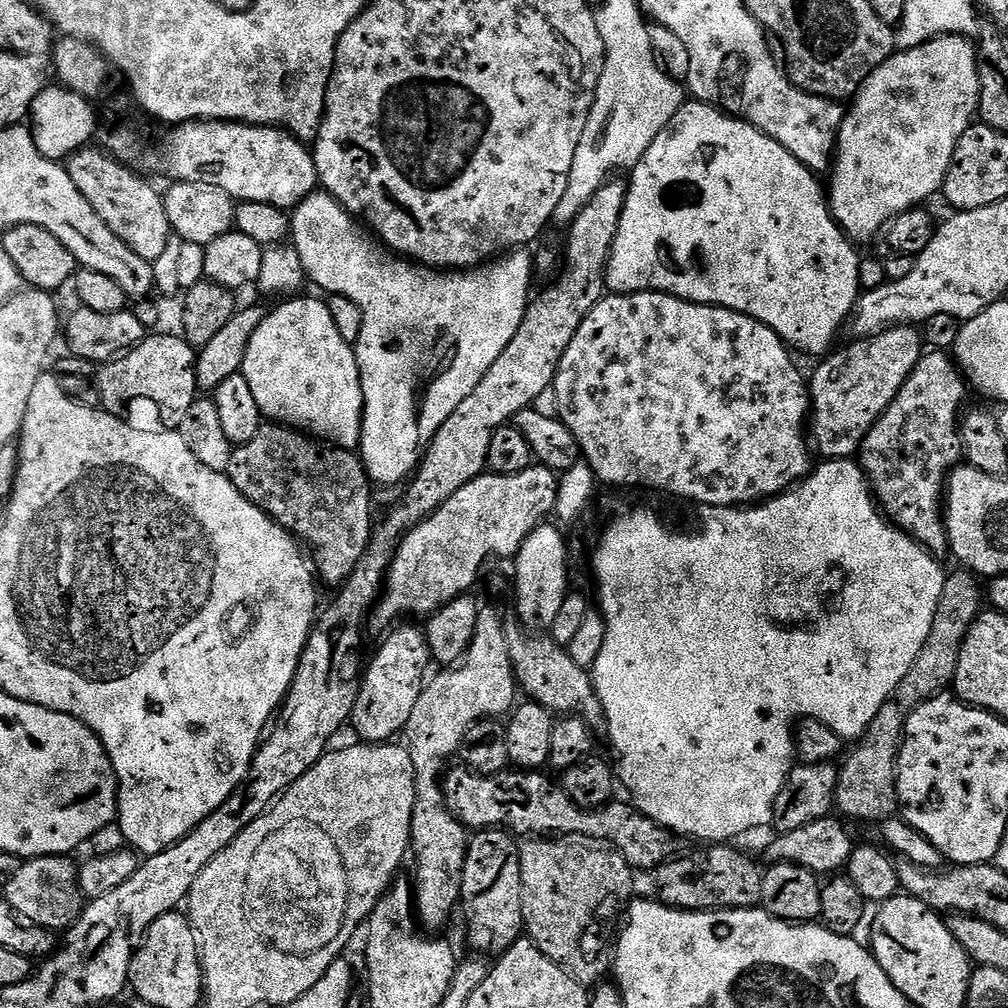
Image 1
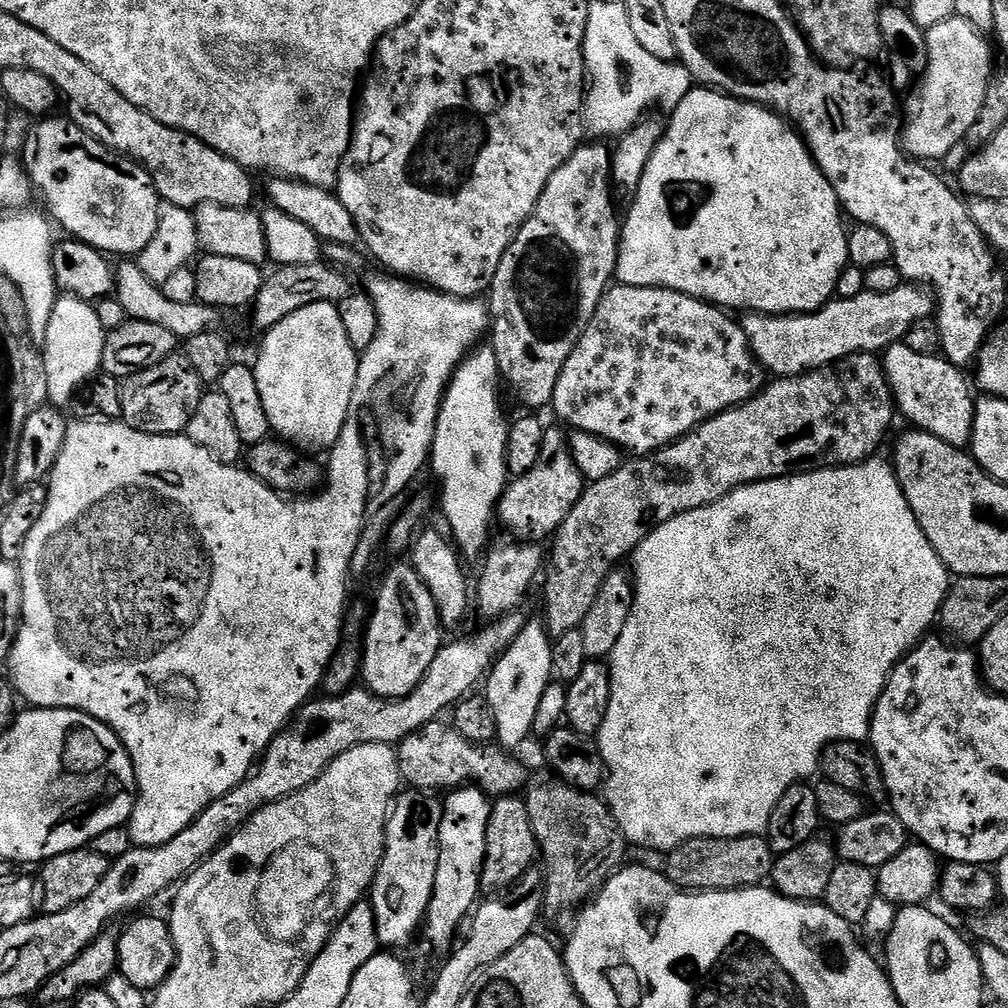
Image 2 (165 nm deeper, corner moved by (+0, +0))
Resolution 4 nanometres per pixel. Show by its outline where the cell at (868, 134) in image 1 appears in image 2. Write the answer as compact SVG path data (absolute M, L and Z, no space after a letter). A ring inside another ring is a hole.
M955 14L927 29L926 35L928 62L919 77L920 85L913 90L912 97L908 100L908 117L904 120L904 132L902 128L902 144L909 157L921 162L933 162L932 160L942 159L947 152L954 151L956 143L959 140L961 143L967 137L970 126L974 126L986 98L988 81L994 71L994 52L990 44L988 49L988 44L984 41L987 40L985 33L978 31L969 20Z

